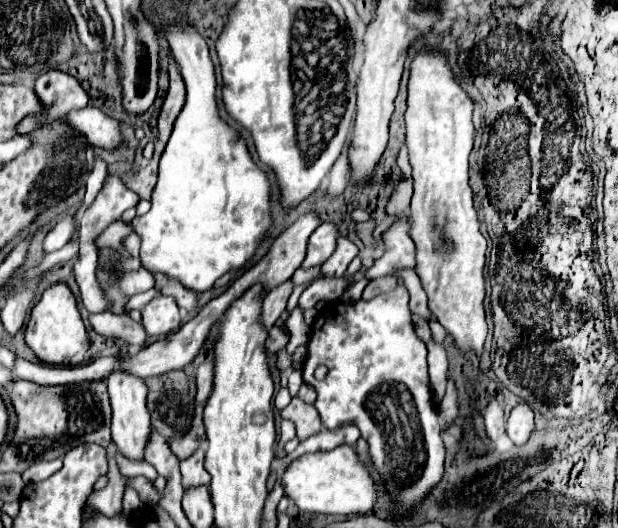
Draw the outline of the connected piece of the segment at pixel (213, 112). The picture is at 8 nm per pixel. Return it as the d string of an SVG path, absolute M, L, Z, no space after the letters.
M185 24L167 28L167 40L187 86L187 98L175 120L167 148L161 154L159 182L151 198L151 210L143 216L135 216L127 224L141 238L141 264L145 270L153 274L163 272L167 278L177 278L185 288L201 294L211 290L215 280L223 274L241 270L263 244L273 226L271 184L267 172L253 162L247 142L219 116L216 102L218 86L206 41L195 28Z

